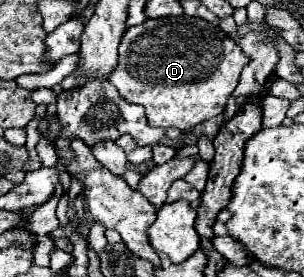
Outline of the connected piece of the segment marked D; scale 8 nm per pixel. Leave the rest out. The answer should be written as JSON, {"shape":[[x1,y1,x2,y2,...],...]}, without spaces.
{"shape":[[163,17,147,19,141,25,129,27,119,45,119,59,115,71,111,71,109,81,117,87,123,99,139,103,145,107,151,127,177,127,181,131,193,129,205,119,211,119,225,111,227,97,239,83,241,69,249,63,247,55,235,45,235,41,223,33,217,25,195,17]]}

